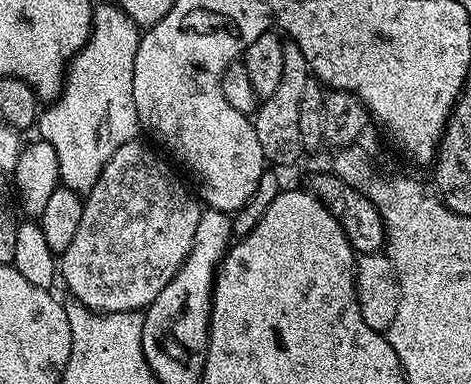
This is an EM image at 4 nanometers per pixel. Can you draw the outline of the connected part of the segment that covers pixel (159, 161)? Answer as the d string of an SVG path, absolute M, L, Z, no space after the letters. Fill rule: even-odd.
M138 138L130 139L125 145L121 145L121 149L117 149L117 153L113 153L113 157L101 169L101 177L97 177L97 181L86 192L83 199L83 212L81 213L81 225L77 225L77 234L73 236L73 241L69 245L69 249L61 252L61 258L57 263L57 271L67 282L67 287L72 291L74 302L83 303L90 311L100 313L110 313L113 311L138 311L142 312L157 297L157 293L161 293L161 289L165 289L165 285L169 285L169 281L173 281L175 274L181 269L181 265L185 261L185 257L189 257L189 249L193 249L193 237L197 233L197 221L201 214L201 203L198 198L175 176L176 168L162 154L158 155L154 151L154 146L146 147L145 144L139 143Z

